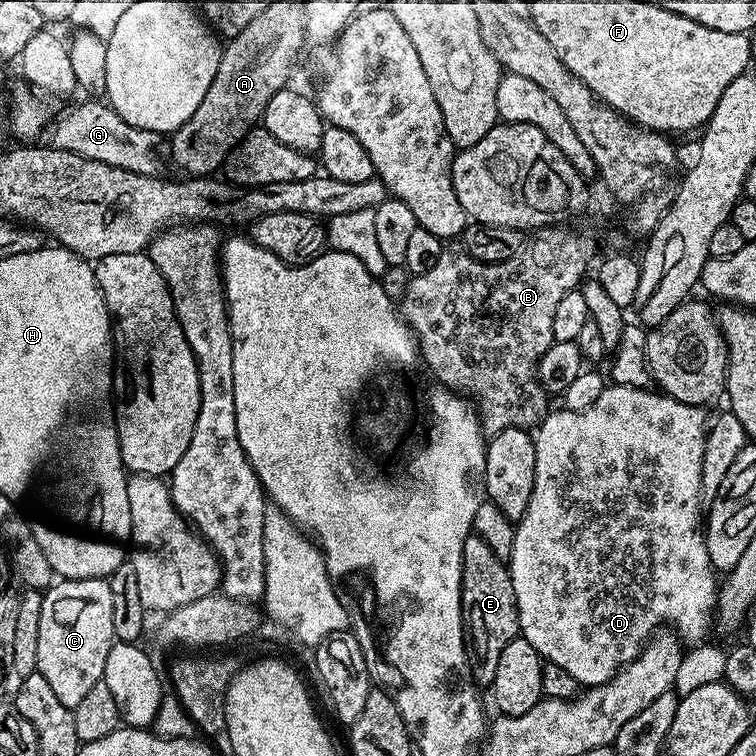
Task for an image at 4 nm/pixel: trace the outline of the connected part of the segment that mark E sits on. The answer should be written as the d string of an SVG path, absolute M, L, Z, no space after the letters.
M475 534L464 540L460 608L464 611L464 631L475 683L481 689L491 689L494 670L498 670L498 658L502 650L506 650L506 642L520 635L520 619L509 567L496 557L490 546L486 546L483 538Z

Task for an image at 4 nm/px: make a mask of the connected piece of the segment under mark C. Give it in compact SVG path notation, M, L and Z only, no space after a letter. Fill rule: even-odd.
M57 579L44 592L42 618L38 618L38 662L36 670L46 678L62 706L73 709L83 696L103 680L106 654L116 640L112 621L112 596L107 579Z

